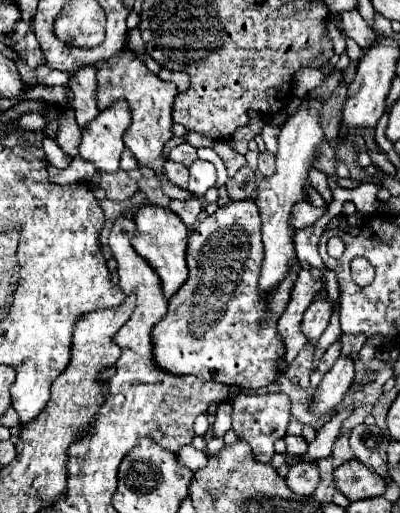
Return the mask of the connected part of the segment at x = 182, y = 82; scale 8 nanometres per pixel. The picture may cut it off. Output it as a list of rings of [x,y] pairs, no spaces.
[[[161,70],[157,76],[159,76],[163,82],[173,82],[173,84],[179,88],[179,92],[185,92],[185,90],[189,88],[189,76],[187,76],[185,72],[169,72],[169,70]]]

